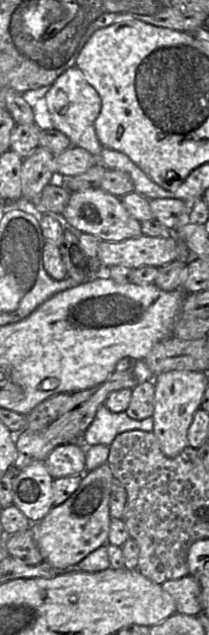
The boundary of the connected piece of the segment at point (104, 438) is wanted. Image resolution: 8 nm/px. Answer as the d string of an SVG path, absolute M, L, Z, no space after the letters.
M102 404L82 436L82 446L89 447L98 444L109 446L118 434L130 430L152 431L152 416L135 420L130 418L125 411L114 413Z

